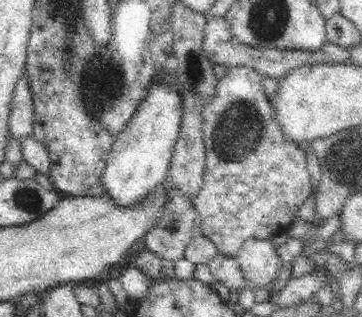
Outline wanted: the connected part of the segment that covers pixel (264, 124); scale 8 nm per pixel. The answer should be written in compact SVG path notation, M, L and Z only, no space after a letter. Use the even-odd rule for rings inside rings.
M249 66L229 69L225 77L219 80L216 97L204 105L201 117L206 165L200 193L192 206L202 218L202 235L216 244L218 253L227 256L236 256L247 239L269 240L285 235L313 187L307 170L307 152L284 139L273 120L268 96L260 84L262 79Z

